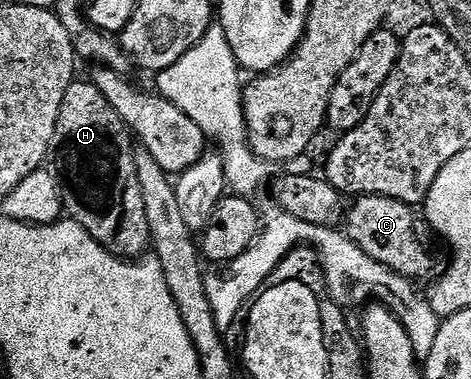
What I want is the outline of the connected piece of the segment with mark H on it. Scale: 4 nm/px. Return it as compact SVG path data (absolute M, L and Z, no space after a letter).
M74 81L67 93L63 93L63 105L59 105L59 121L55 121L55 137L51 137L51 167L61 189L61 206L64 214L83 225L83 229L87 229L87 233L91 233L91 237L103 245L103 249L118 259L130 261L142 258L151 247L143 189L139 189L139 175L135 165L136 155L131 132L119 113L115 113L111 101L99 93L92 81Z

